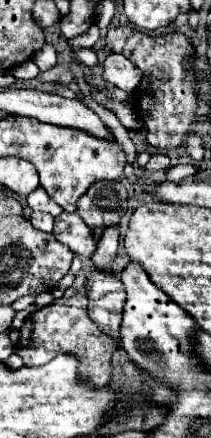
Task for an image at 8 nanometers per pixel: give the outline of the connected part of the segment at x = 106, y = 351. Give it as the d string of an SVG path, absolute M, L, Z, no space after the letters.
M82 294L74 296L72 300L56 300L34 314L30 314L24 324L20 326L20 340L16 344L16 354L22 358L24 366L38 366L50 362L60 352L72 354L80 360L80 378L90 388L102 388L110 380L110 356L118 348L118 344L102 334L98 326L88 318L86 312L86 298Z

